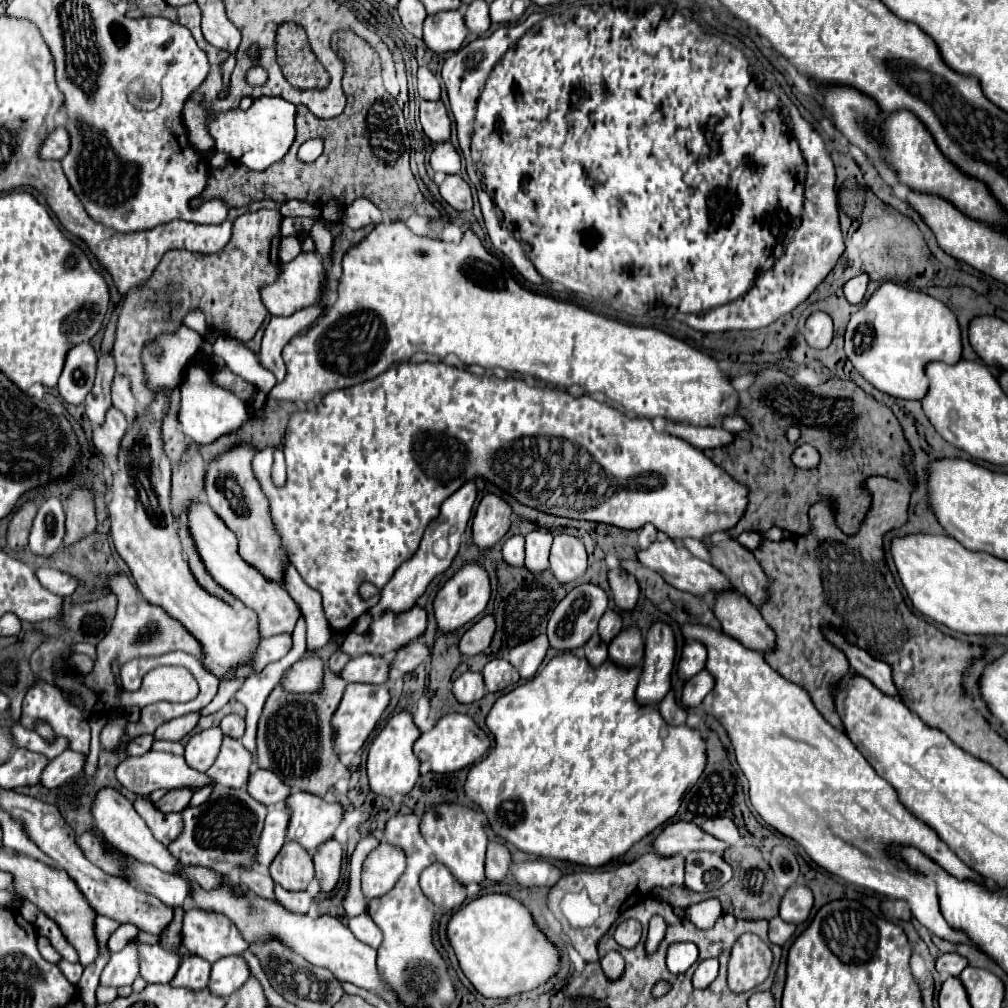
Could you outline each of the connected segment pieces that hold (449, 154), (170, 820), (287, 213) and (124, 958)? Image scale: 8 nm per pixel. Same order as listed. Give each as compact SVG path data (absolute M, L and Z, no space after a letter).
M446 141L442 145L434 145L430 165L434 171L442 171L446 175L456 175L460 171L460 155L452 147L452 143Z
M140 799L134 803L134 809L140 813L140 817L146 821L148 829L152 831L152 835L164 843L164 845L170 845L172 841L176 841L180 837L180 825L184 829L184 823L182 823L182 815L180 813L160 813L152 801L148 799Z
M294 199L294 201L286 201L282 207L280 207L280 213L282 217L320 217L320 211L306 203L306 201L300 201L300 199Z
M138 939L128 943L122 951L114 953L108 961L108 965L102 971L100 983L102 985L112 985L112 987L122 987L122 985L132 985L134 979L138 977Z

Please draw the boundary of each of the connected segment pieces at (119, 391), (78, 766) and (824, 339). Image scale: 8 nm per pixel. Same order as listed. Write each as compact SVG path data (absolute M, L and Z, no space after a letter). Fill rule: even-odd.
M116 373L112 379L112 405L116 405L128 417L128 421L132 421L138 413L136 401L130 391L130 379L126 375Z
M66 749L62 755L54 757L46 765L46 769L42 771L42 777L40 777L40 785L48 787L48 789L60 787L74 775L82 773L84 765L86 765L86 761L84 761L84 757L80 757L80 753L72 753L70 749Z
M822 311L812 313L808 317L808 321L806 321L804 337L806 337L806 341L808 341L810 347L814 347L814 349L826 349L832 343L832 337L834 337L830 315L826 315Z

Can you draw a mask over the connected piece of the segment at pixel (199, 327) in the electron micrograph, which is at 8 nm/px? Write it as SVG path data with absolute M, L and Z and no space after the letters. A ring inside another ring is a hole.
M200 309L188 311L188 315L184 317L184 325L190 327L190 329L194 329L194 331L200 333L200 335L204 335L204 333L208 331L208 325L206 325L206 321L204 321L204 313L202 313Z

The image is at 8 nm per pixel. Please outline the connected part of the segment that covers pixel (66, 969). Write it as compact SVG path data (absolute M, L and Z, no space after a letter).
M64 959L58 963L58 967L62 969L64 977L66 977L72 985L76 985L76 981L80 981L80 975L82 975L82 971L84 971L84 967L82 967L80 963L68 963L68 961L64 961Z

